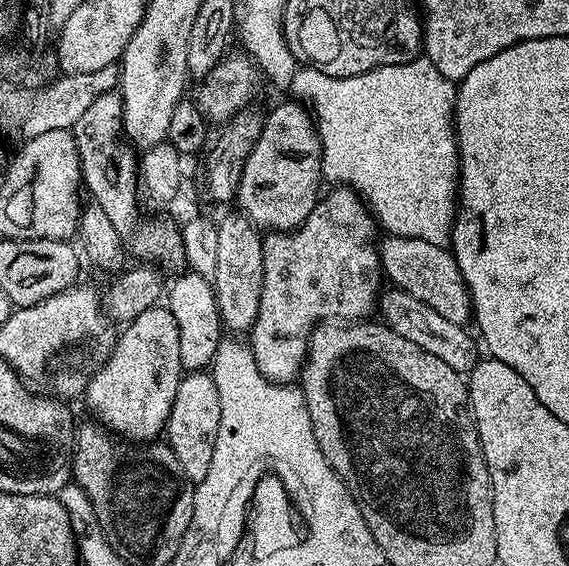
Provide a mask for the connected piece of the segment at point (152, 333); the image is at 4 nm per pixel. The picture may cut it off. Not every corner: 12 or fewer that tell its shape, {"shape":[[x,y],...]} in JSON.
{"shape":[[168,308],[143,311],[85,385],[110,433],[165,433],[183,376]]}

